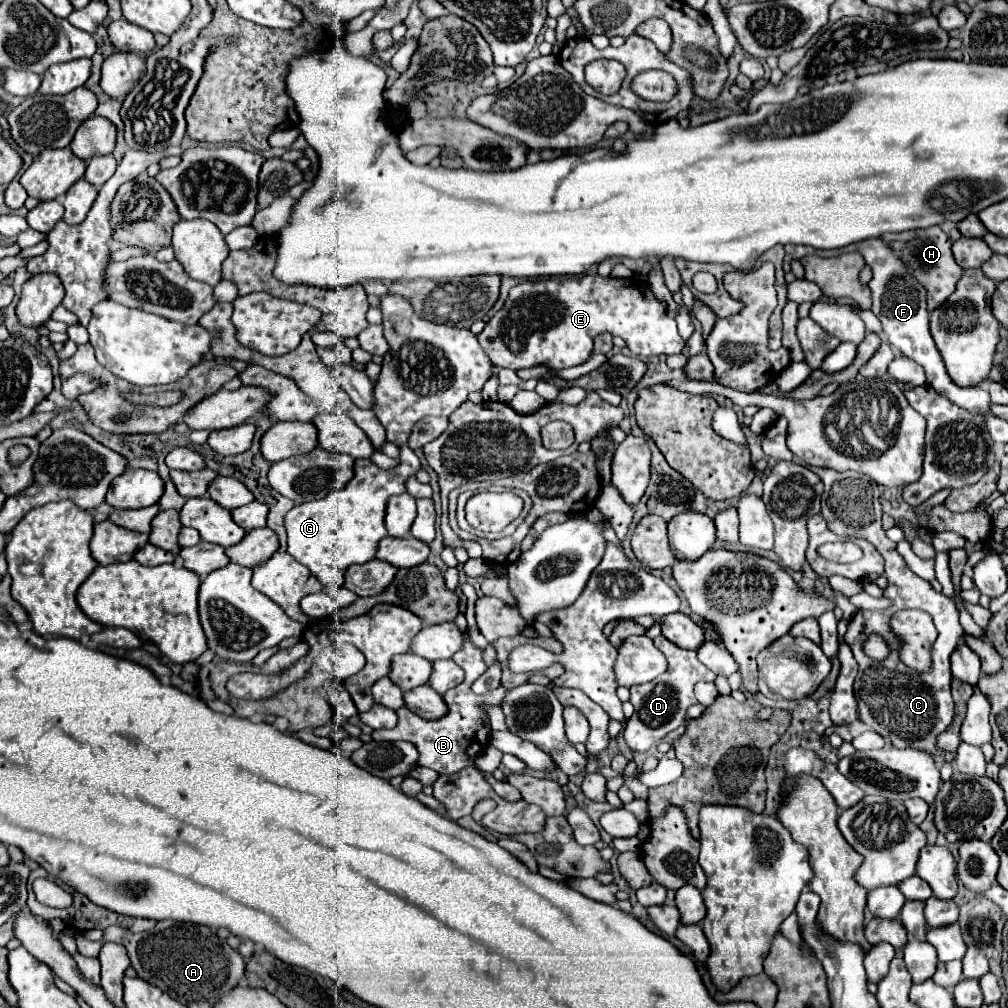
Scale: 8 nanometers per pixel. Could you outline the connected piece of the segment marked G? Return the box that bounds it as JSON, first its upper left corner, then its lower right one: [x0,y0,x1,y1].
[286,444,420,589]

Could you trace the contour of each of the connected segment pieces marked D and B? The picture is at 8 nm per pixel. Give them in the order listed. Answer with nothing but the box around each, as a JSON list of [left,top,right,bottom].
[[624,635,716,753],[372,635,506,775]]

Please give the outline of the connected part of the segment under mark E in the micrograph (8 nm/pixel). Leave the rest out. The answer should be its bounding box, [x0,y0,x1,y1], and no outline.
[478,275,684,371]

